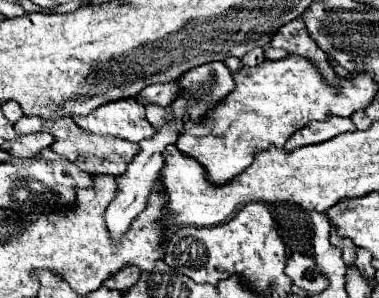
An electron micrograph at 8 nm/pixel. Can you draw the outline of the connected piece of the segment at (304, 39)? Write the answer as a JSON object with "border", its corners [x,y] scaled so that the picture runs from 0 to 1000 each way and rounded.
{"border":[[[797,60],[749,81],[723,114],[712,154],[755,168],[765,188],[813,188],[818,201],[828,201],[828,215],[839,215],[839,235],[850,242],[850,255],[860,255],[860,268],[871,268],[871,282],[881,282],[881,295],[892,295],[892,255],[887,255],[881,228],[871,221],[865,188],[850,168],[839,168],[839,154],[807,107]]]}

